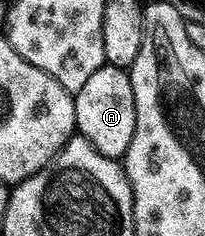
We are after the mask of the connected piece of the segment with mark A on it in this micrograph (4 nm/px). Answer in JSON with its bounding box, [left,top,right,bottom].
[75,63,136,159]

